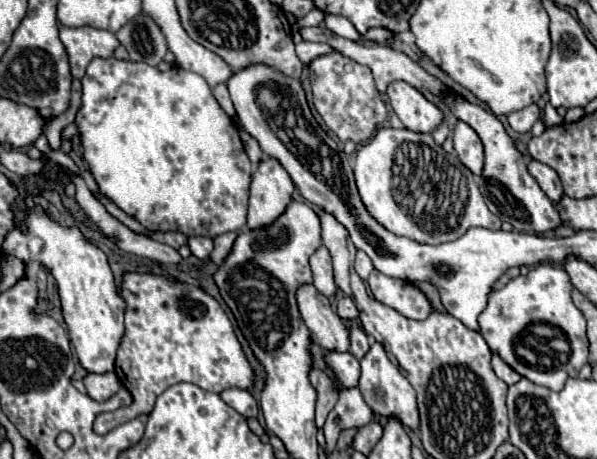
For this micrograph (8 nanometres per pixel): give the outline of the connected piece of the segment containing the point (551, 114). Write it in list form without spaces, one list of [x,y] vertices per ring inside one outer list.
[[[547,101],[543,110],[543,120],[547,128],[564,122],[564,118],[558,114],[556,108],[554,108],[549,101]]]

